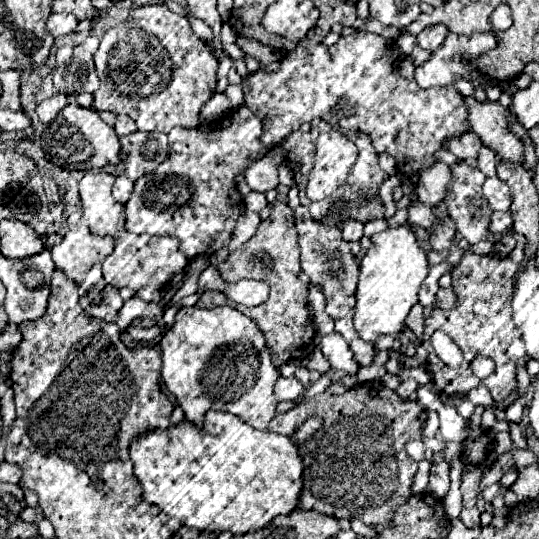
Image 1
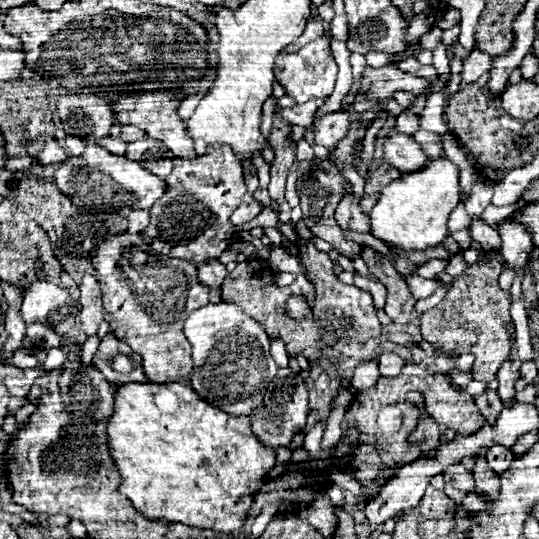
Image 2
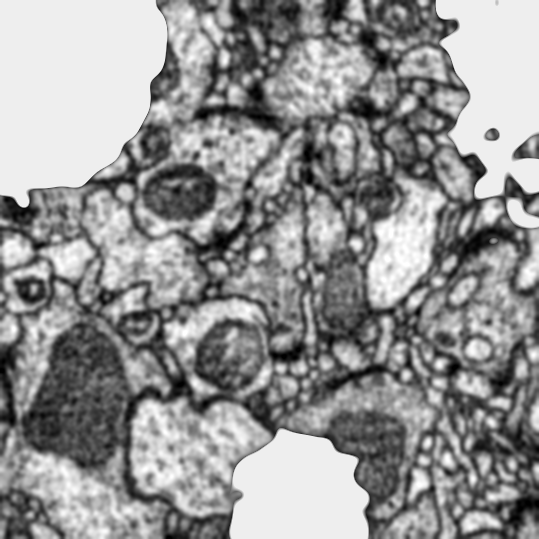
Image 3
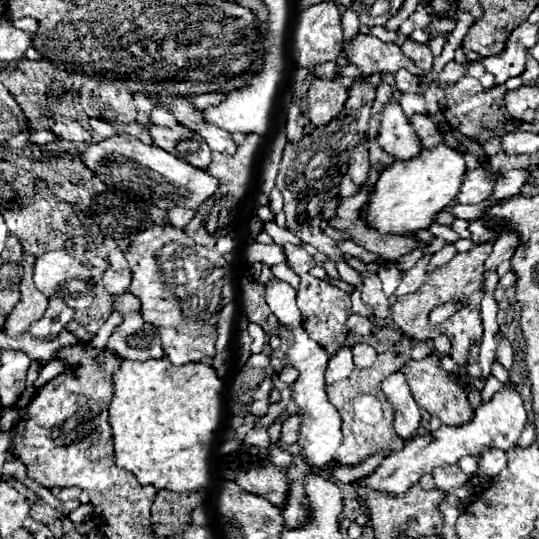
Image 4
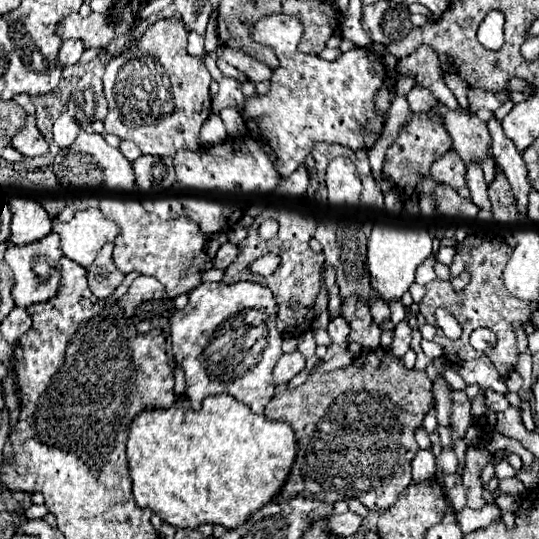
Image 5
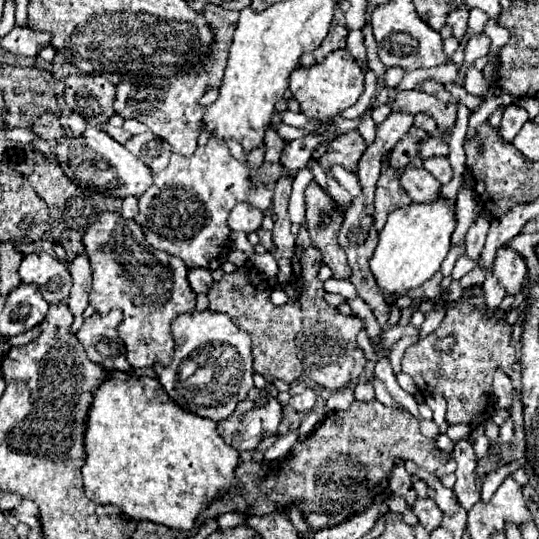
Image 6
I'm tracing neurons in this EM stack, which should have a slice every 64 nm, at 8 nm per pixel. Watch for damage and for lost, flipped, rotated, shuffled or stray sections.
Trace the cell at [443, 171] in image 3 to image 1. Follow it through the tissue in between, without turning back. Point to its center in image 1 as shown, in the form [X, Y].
[467, 206]

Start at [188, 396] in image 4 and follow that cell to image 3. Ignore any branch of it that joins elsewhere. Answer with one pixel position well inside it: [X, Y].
[207, 464]

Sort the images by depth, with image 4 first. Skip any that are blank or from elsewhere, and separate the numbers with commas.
4, 2, 6, 3, 5, 1

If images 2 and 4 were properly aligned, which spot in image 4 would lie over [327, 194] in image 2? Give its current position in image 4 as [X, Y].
[314, 188]

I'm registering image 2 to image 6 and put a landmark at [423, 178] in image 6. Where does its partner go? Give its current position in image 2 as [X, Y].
[413, 152]

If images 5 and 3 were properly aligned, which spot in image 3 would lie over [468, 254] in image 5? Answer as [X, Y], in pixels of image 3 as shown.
[474, 258]

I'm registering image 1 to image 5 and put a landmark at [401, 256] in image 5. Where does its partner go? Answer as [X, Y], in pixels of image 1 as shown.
[397, 284]

